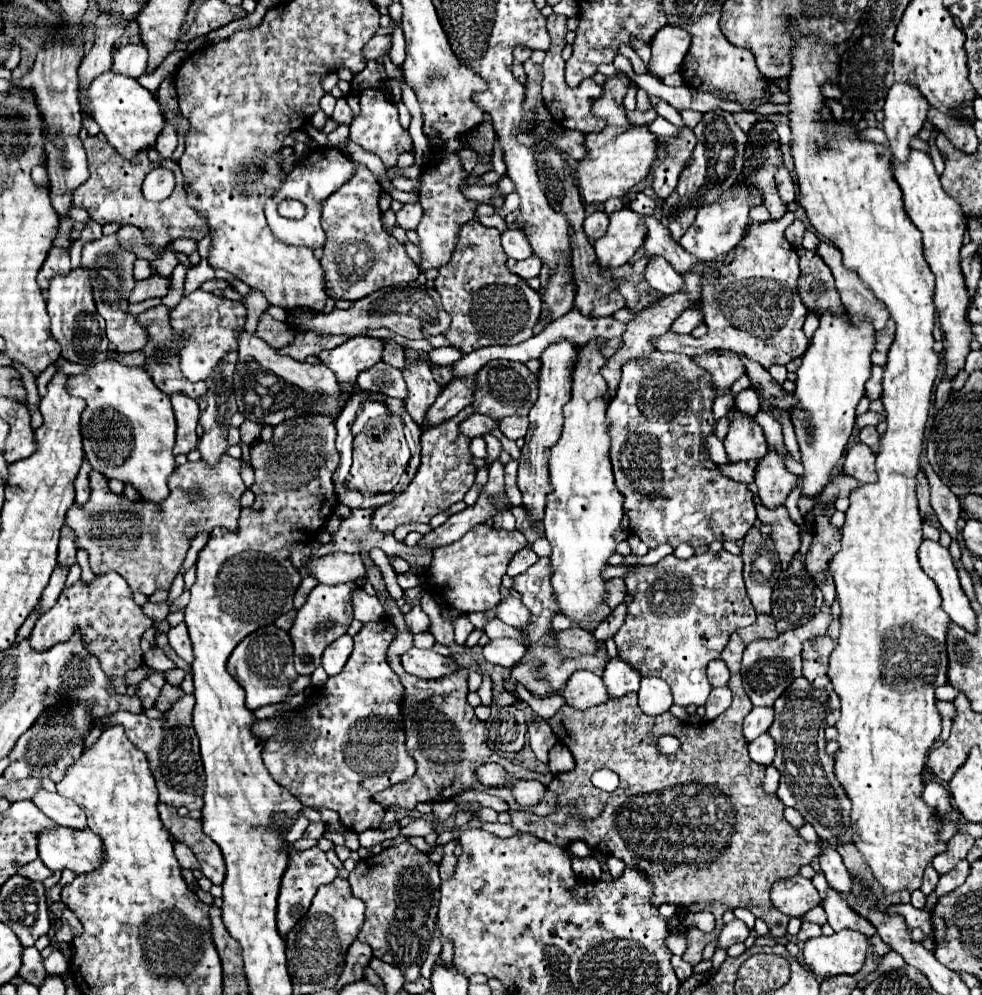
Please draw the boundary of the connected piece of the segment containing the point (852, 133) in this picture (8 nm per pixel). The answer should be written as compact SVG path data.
M790 30L790 36L796 38L792 50L790 50L790 60L792 60L792 70L786 78L788 82L788 96L790 96L790 130L792 130L792 138L790 138L790 148L792 148L792 158L796 164L796 174L798 174L798 184L800 184L800 204L808 214L810 224L814 226L814 230L818 234L822 234L828 242L832 242L844 256L844 266L850 270L856 270L862 280L872 288L874 296L878 300L882 300L890 312L890 316L896 320L896 340L888 352L888 364L884 366L884 378L882 378L882 404L884 404L884 412L888 418L888 428L886 434L880 438L880 454L876 456L876 472L878 472L878 482L874 484L864 484L860 486L856 492L850 494L850 508L846 512L846 524L842 526L842 550L834 556L832 560L832 576L836 582L836 594L842 606L842 614L840 614L840 638L838 638L838 646L834 648L834 652L830 654L830 668L828 668L828 676L830 682L834 684L836 694L842 700L842 716L836 724L838 728L838 744L840 750L834 754L836 760L836 778L838 782L844 786L848 798L852 800L852 822L854 826L854 844L860 850L860 854L864 856L864 860L868 862L868 866L872 868L874 878L884 886L886 894L898 892L898 890L908 890L914 892L922 886L922 878L924 878L924 870L926 866L932 864L932 858L942 854L946 850L946 842L942 842L940 836L940 828L942 824L938 824L938 820L934 820L934 812L930 812L930 808L926 808L926 804L922 804L922 786L924 786L924 768L926 768L926 756L930 752L930 748L934 746L934 742L940 736L940 728L942 728L942 720L936 708L936 698L934 698L934 690L942 684L948 684L948 656L946 656L946 632L950 628L950 618L946 616L946 612L940 608L940 594L938 588L934 584L934 580L930 580L926 576L926 572L920 568L918 562L918 548L922 544L922 518L918 514L918 500L916 500L916 472L920 470L920 450L922 450L922 438L924 438L924 426L928 420L928 410L930 410L930 400L932 400L932 386L938 374L938 366L940 366L940 358L934 354L932 346L934 346L934 338L932 338L932 328L934 328L934 274L928 268L926 260L924 260L924 252L922 252L922 234L918 232L918 228L914 228L914 224L908 220L906 212L904 212L904 204L902 204L902 192L898 188L898 182L894 180L894 174L890 172L890 164L892 164L892 154L886 146L870 142L870 140L862 140L860 138L860 130L856 126L852 126L850 122L842 122L842 120L824 120L818 112L824 106L824 96L820 92L822 84L838 80L838 46L832 44L822 44L816 40L814 34L804 34L798 30Z

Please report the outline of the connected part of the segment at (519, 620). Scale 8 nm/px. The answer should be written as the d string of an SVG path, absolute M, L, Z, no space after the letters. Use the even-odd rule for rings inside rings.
M508 596L506 600L502 600L502 602L496 606L496 618L500 618L500 620L502 620L504 624L508 624L508 626L520 628L522 624L528 622L530 612L528 612L528 608L522 604L520 598Z

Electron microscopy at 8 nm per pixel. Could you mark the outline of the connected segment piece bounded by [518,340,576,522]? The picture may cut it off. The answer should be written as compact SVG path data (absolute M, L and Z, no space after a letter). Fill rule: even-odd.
M568 340L548 346L540 358L542 362L542 370L538 376L540 394L528 414L530 428L526 434L522 456L518 458L518 488L522 492L522 508L528 510L530 522L542 520L542 512L546 508L546 496L550 494L550 474L548 474L546 456L550 454L550 448L558 442L562 430L562 406L570 400L570 374L572 374L574 358L576 358L576 346Z

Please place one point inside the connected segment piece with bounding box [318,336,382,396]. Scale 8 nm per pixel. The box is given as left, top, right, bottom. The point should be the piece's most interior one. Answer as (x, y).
(358, 354)

